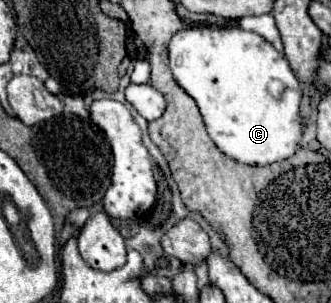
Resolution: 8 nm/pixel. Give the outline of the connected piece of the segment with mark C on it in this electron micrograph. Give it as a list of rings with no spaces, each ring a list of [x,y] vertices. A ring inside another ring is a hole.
[[[231,25],[187,27],[177,31],[169,41],[169,67],[177,85],[195,99],[209,137],[229,159],[235,159],[243,165],[271,165],[293,157],[305,129],[299,113],[303,91],[293,69],[285,61],[285,55],[267,39],[253,31]]]

